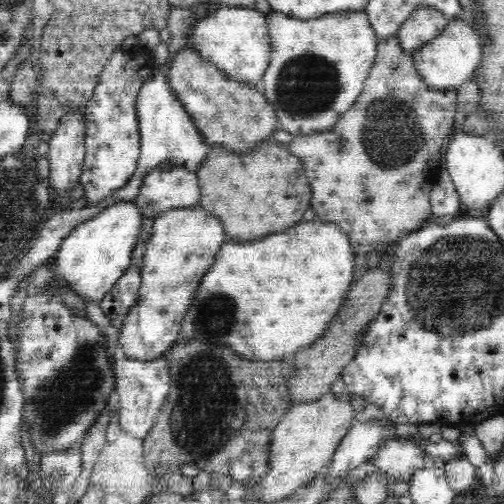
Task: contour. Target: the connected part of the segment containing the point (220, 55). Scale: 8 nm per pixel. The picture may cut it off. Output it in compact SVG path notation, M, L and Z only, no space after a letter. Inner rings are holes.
M222 6L214 13L208 13L193 26L189 38L190 48L197 50L205 61L224 70L227 78L251 86L262 80L271 61L271 38L266 16L250 7Z

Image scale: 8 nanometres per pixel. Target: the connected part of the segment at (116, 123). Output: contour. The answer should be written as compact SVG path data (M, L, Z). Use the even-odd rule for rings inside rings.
M136 45L124 51L118 46L101 72L92 98L83 111L83 124L86 125L84 144L85 163L79 178L84 195L80 204L95 206L112 196L114 190L122 188L138 168L141 136L139 133L136 101L143 84L160 67L154 63L152 48Z

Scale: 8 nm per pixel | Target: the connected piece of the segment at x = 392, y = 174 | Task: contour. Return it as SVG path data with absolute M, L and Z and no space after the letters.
M398 35L379 41L376 58L358 100L328 130L297 135L290 152L302 160L312 191L316 219L335 222L349 235L354 252L380 251L398 238L422 228L432 216L430 192L443 167L444 144L455 122L457 91L434 89L421 78L413 57L402 52Z

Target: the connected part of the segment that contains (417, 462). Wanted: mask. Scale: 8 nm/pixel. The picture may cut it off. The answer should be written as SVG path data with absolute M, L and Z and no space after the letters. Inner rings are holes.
M394 436L378 447L372 460L378 469L385 473L391 487L395 480L404 479L409 483L414 472L424 468L425 454L415 443Z

